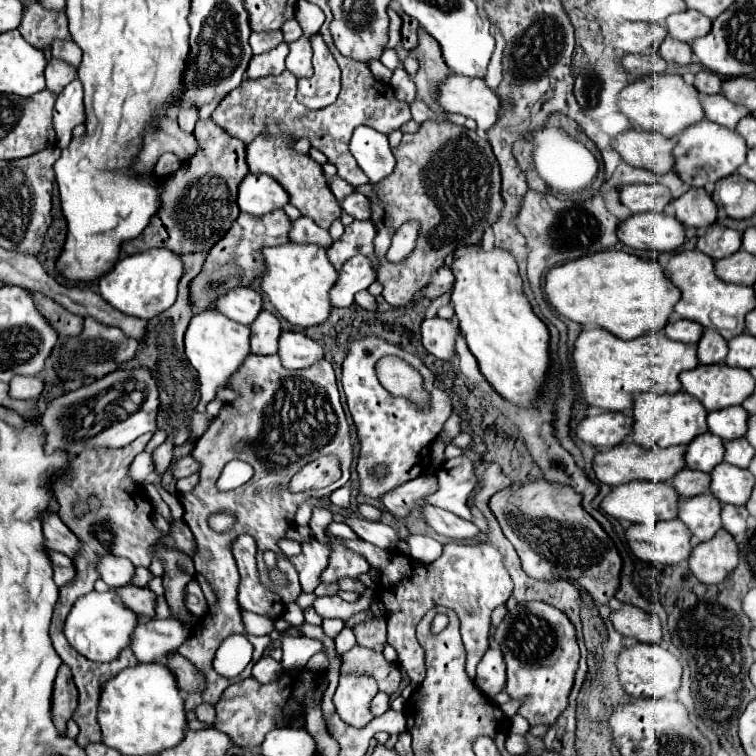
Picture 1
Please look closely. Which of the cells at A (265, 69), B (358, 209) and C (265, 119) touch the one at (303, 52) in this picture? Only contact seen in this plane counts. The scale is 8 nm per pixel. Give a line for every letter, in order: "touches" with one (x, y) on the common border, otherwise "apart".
A: touches (286, 56)
B: apart
C: touches (292, 73)

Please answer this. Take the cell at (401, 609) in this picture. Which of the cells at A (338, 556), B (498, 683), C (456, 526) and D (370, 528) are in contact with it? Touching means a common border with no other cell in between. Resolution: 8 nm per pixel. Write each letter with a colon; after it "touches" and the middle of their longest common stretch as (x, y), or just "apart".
A: touches (356, 554)
B: touches (477, 664)
C: touches (460, 540)
D: touches (376, 545)

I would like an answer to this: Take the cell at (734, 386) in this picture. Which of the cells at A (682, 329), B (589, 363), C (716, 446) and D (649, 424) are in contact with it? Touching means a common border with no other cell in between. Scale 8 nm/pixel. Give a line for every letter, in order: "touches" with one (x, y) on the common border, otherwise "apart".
A: apart
B: touches (685, 370)
C: apart
D: touches (696, 398)

